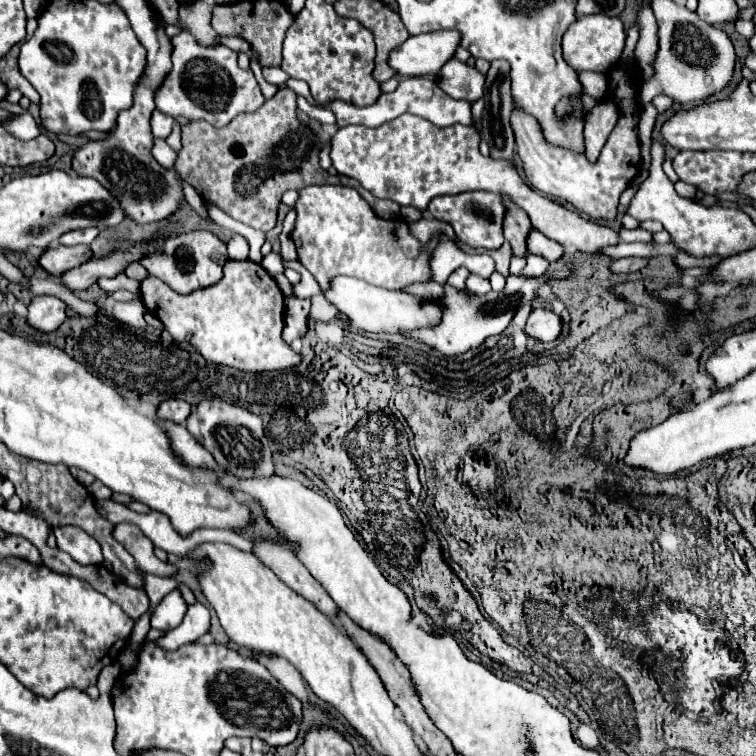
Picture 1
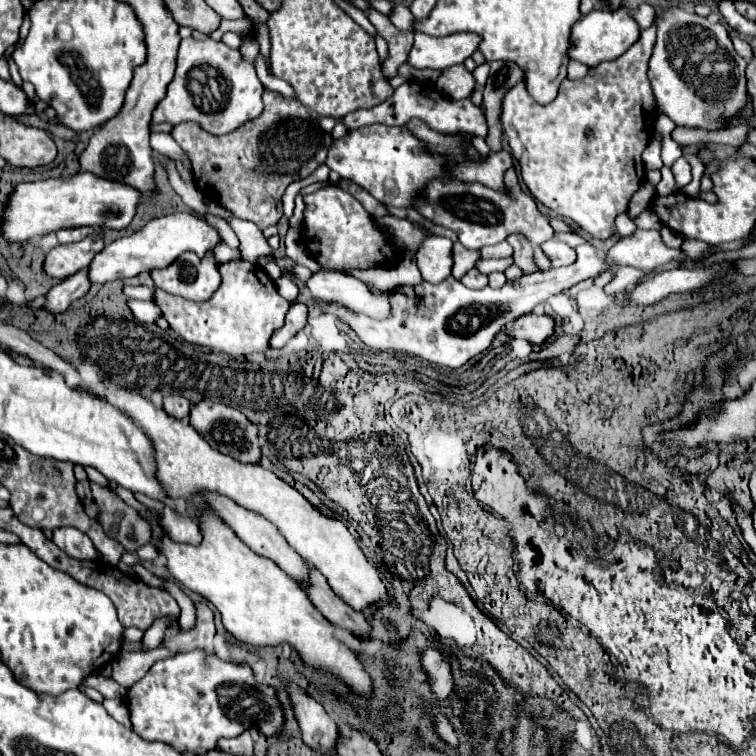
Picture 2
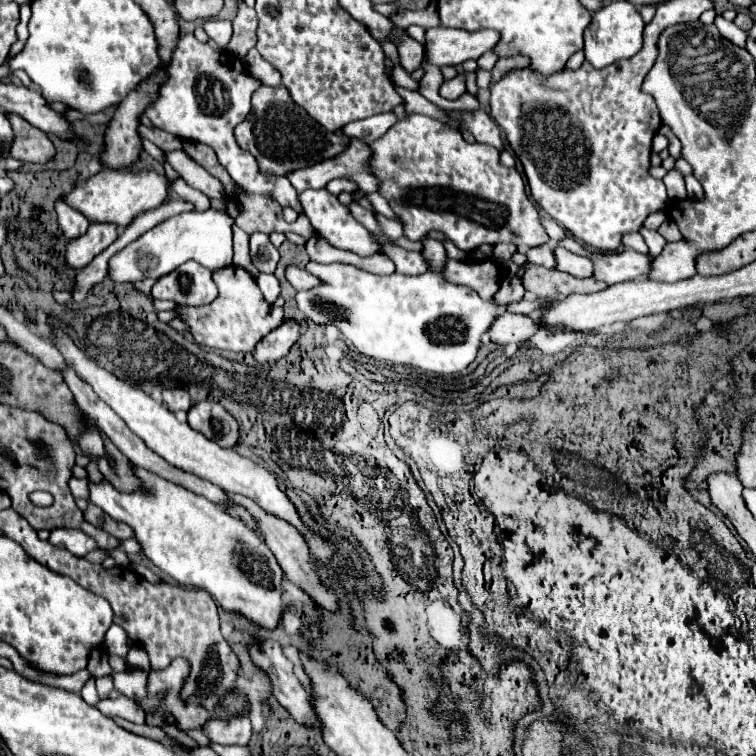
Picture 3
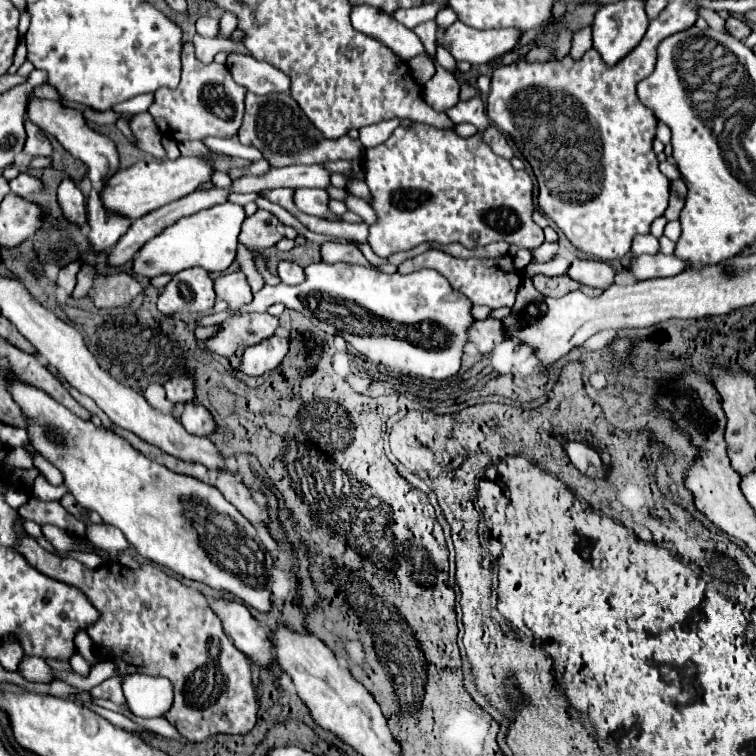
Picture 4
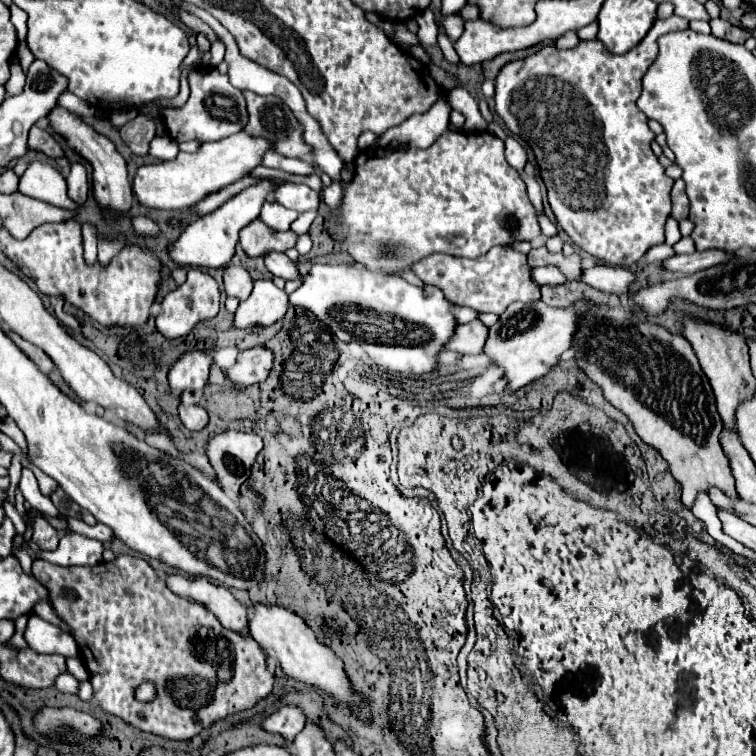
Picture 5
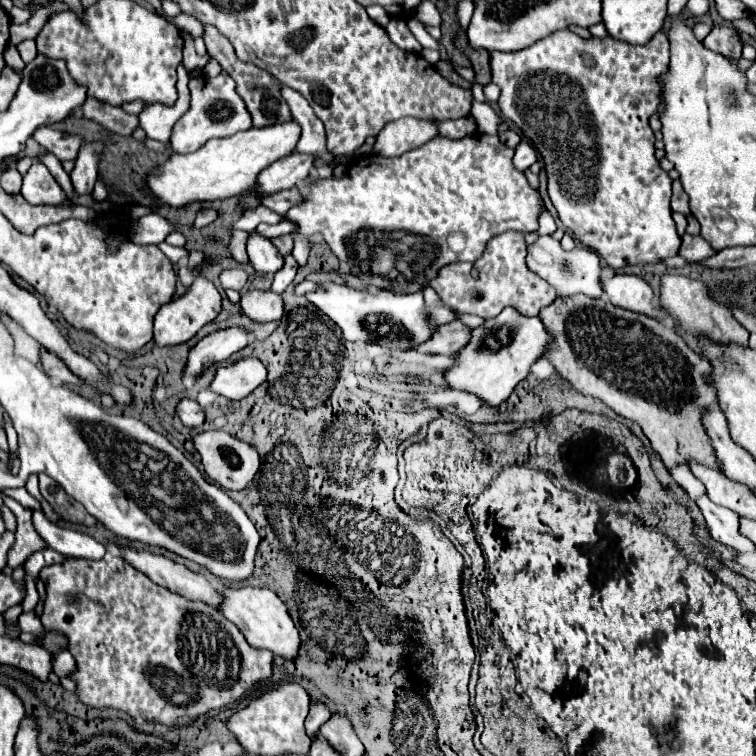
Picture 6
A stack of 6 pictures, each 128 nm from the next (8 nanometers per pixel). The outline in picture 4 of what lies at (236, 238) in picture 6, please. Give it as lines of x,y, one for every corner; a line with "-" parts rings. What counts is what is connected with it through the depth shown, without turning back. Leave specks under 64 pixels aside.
258,210
254,216
248,216
242,224
240,244
248,250
266,250
276,246
282,238
296,238
298,232
290,226
284,226
274,214

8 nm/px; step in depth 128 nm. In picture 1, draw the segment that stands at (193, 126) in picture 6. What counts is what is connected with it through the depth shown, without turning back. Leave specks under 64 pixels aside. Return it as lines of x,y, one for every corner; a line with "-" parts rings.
190,32
172,38
174,68
166,76
162,88
156,92
156,110
172,118
184,116
188,120
208,120
216,128
228,126
242,112
256,112
264,104
264,96
254,78
254,72
242,70
236,62
236,52
216,44
202,46

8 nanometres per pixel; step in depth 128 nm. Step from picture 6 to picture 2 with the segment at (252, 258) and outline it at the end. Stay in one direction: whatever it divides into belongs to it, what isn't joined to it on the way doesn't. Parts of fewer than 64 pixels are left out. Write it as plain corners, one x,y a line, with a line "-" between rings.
334,270
316,272
306,280
306,286
314,298
344,304
346,308
352,308
354,312
364,312
372,318
388,316
386,294
372,296
372,292
368,292
362,280
352,278
348,274
334,272

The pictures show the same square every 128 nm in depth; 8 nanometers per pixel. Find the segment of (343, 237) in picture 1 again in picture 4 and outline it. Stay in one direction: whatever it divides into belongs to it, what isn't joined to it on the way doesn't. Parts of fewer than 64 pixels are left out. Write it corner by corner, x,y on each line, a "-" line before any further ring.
300,188
294,190
294,204
300,212
326,218
326,220
338,220
330,210
328,210
328,194
322,188

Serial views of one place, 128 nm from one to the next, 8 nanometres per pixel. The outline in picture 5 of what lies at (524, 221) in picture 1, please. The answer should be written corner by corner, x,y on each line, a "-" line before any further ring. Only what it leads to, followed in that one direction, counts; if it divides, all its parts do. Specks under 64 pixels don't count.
566,282
562,286
542,286
542,302
554,308
566,308
576,304
578,300
588,300
594,304
592,310
596,312
586,312
582,320
578,320
574,338
572,338
572,350
574,350
574,360
576,366
582,374
586,374
594,384
598,384
604,392
604,398
624,412
630,422
634,424
638,436
656,448
662,458
668,462
672,476
676,482
682,486
682,502
690,508
696,494
700,490
708,492
712,484
718,488
724,488
728,496
736,496
734,480
732,480
732,470
728,468
728,458
724,458
724,452
720,452
720,428
722,420
716,410
716,400
712,386
702,372
698,358
688,344
688,340
680,334
672,334
668,328
658,326
650,320
646,320
640,312
632,312
630,308
624,308
616,296
608,296
584,282

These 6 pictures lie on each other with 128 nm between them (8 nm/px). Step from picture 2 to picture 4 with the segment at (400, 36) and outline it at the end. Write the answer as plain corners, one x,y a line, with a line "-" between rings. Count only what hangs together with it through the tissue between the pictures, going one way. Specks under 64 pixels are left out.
416,56
408,64
412,68
412,76
416,76
416,80
422,82
422,84
426,84
434,76
436,68
434,68
434,64
426,56

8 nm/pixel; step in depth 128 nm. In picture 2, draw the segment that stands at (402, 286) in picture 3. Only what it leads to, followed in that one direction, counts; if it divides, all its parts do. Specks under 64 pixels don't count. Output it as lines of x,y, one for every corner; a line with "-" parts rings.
582,244
575,250
577,259
572,266
534,272
532,276
522,276
514,282
506,282
500,290
494,290
490,286
482,290
470,290
452,276
448,276
440,284
430,284
424,280
416,286
396,286
392,290
378,290
372,284
366,284
372,294
388,294
390,316
386,320
374,320
366,314
352,312
346,306
322,300
316,300
314,306
320,312
334,314
340,322
350,326
370,352
404,352
410,356
420,356
426,362
456,370
484,352
490,346
492,338
508,322
532,312
534,306
544,304
550,296
560,294
586,278
598,278
602,272
613,271
613,267
606,264
606,256
602,256
594,246

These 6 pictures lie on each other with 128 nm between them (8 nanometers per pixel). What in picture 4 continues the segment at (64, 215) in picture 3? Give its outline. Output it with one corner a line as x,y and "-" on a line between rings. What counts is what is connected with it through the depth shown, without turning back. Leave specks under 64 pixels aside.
72,178
62,180
58,188
58,202
70,222
78,226
86,224
86,198

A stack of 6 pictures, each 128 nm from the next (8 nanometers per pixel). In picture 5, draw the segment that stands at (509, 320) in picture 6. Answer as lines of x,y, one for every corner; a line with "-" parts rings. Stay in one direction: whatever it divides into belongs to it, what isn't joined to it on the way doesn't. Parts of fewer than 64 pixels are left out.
544,302
536,304
510,304
500,320
488,328
488,340
484,354
490,364
500,368
506,390
516,392
530,380
542,378
556,364
558,356
572,344
572,330
576,328
576,316
582,316
588,304
574,304
572,308
548,308

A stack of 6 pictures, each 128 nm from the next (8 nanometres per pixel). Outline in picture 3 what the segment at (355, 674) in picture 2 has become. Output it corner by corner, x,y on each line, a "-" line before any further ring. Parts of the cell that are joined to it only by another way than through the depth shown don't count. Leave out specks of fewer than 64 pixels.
132,466
132,470
142,482
142,486
136,492
120,492
108,480
102,480
98,484
88,482
88,502
102,508
114,520
126,522
134,530
134,538
140,542
142,554
164,574
174,578
178,584
202,588
224,610
240,612
258,626
276,628
276,624
282,618
282,612
286,610
286,604
282,602
282,568
278,566
274,554
268,550
264,540
260,540
258,534
252,528
248,528
240,518
228,514
224,504
210,502
208,498
198,496
186,490
184,486
172,484
156,476
154,472
136,466

